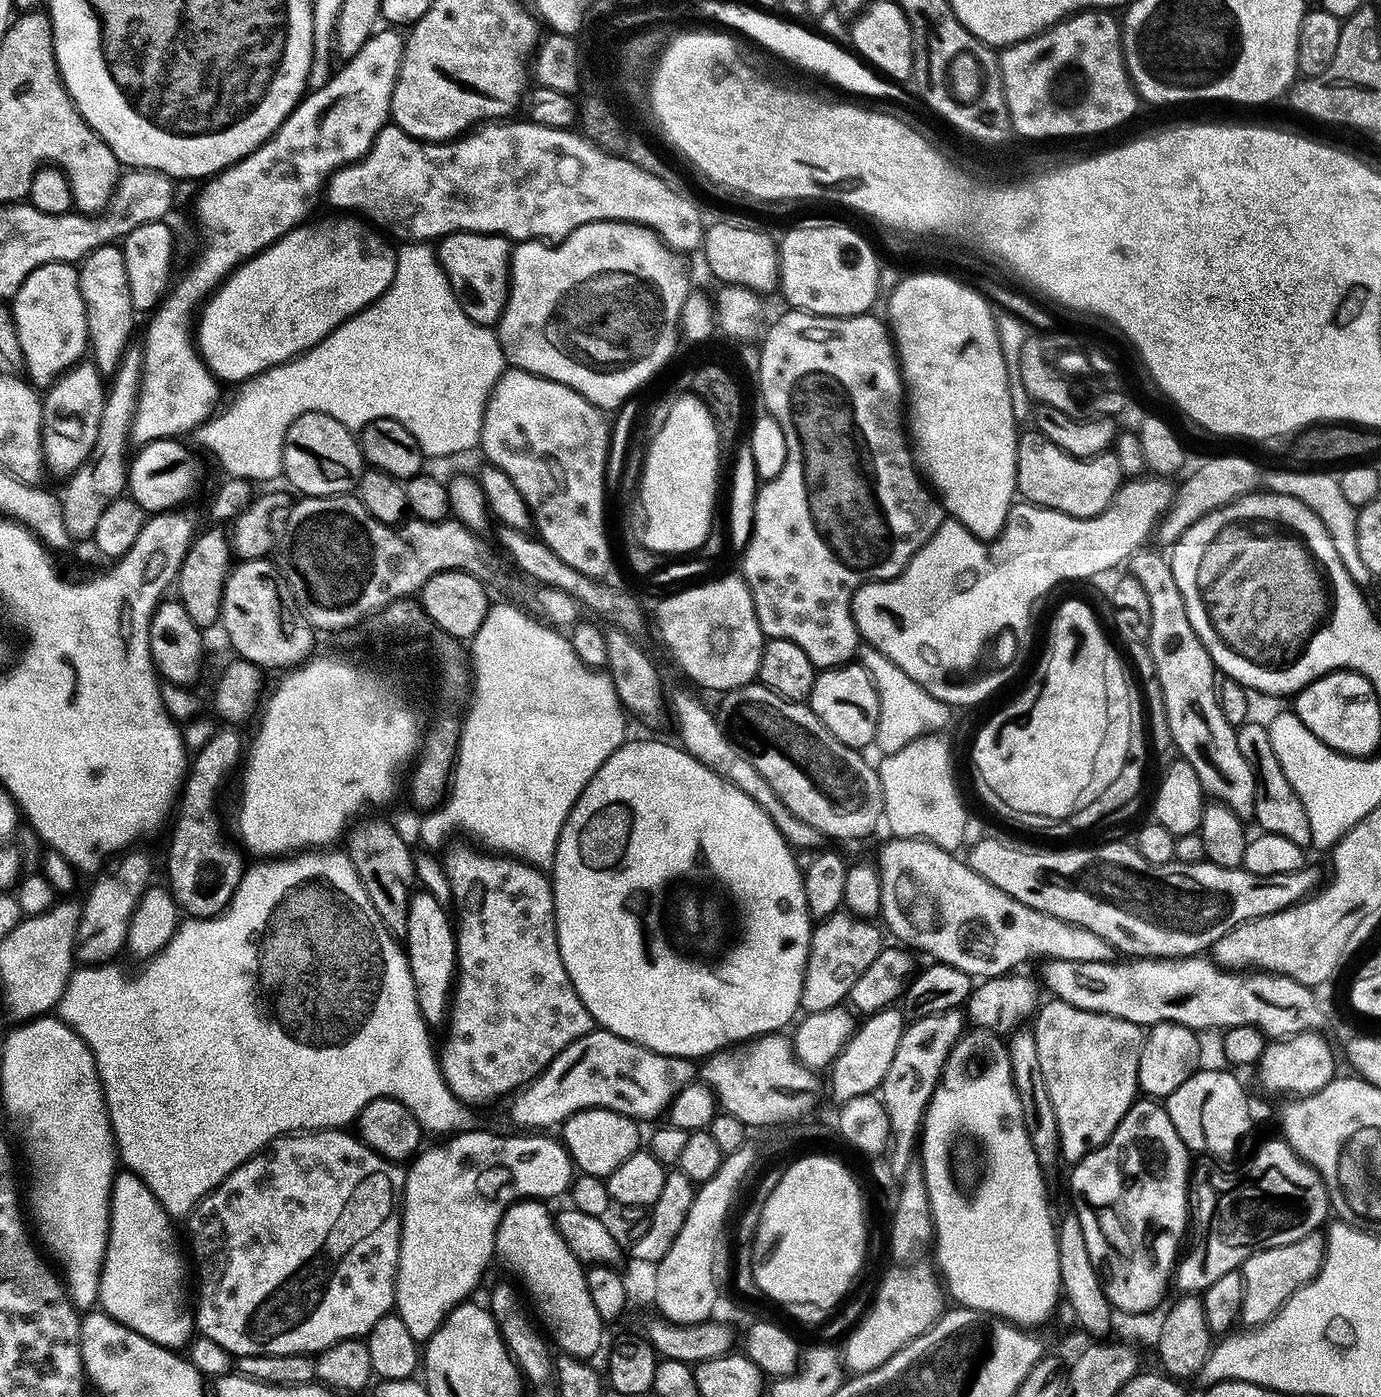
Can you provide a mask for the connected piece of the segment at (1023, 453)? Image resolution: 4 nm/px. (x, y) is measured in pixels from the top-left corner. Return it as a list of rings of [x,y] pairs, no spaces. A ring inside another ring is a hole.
[[[1035,430],[1025,431],[1021,435],[1016,467],[1018,492],[1027,503],[1035,504],[1038,508],[1049,508],[1070,518],[1089,520],[1100,516],[1114,503],[1124,479],[1115,455],[1105,454],[1083,460],[1066,454]]]

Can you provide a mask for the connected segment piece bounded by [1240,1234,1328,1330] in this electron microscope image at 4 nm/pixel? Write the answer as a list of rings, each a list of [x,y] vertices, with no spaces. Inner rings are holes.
[[[1317,1234],[1302,1238],[1302,1242],[1278,1246],[1274,1250],[1266,1250],[1251,1256],[1242,1269],[1246,1294],[1240,1320],[1248,1323],[1247,1327],[1252,1330],[1268,1324],[1280,1313],[1280,1309],[1286,1306],[1286,1302],[1290,1302],[1290,1298],[1298,1294],[1298,1290],[1302,1290],[1315,1280],[1316,1275],[1322,1270],[1326,1253],[1328,1245],[1325,1237]]]

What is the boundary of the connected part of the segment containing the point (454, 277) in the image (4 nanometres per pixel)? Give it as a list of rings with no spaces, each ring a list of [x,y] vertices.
[[[459,232],[453,236],[446,236],[438,244],[438,259],[444,273],[448,275],[448,281],[452,289],[456,291],[456,297],[463,303],[466,314],[476,324],[483,328],[495,329],[499,325],[500,317],[508,307],[510,295],[510,281],[512,279],[512,253],[513,241],[504,236],[483,236],[477,232]]]

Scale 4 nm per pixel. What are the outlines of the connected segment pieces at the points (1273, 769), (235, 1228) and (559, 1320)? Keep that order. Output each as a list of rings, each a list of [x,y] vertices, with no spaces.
[[[1249,722],[1237,731],[1238,746],[1242,749],[1242,758],[1250,762],[1256,775],[1256,818],[1261,833],[1278,834],[1278,838],[1286,838],[1296,846],[1308,850],[1312,848],[1312,831],[1310,818],[1306,814],[1306,806],[1302,806],[1302,798],[1290,786],[1290,778],[1286,778],[1286,770],[1282,770],[1282,762],[1278,762],[1278,754],[1274,754],[1274,746],[1270,746],[1270,734],[1262,723]]]
[[[348,1130],[306,1132],[281,1136],[263,1152],[230,1173],[205,1200],[196,1206],[192,1223],[192,1252],[200,1256],[200,1305],[194,1308],[199,1335],[216,1342],[233,1358],[256,1356],[307,1356],[319,1354],[344,1340],[360,1340],[396,1307],[396,1273],[400,1258],[401,1221],[398,1219],[398,1184],[393,1161],[384,1159],[359,1135]]]
[[[525,1199],[518,1201],[503,1216],[497,1230],[495,1255],[502,1260],[525,1284],[530,1292],[536,1310],[544,1322],[543,1327],[550,1330],[553,1343],[558,1344],[567,1357],[581,1360],[592,1360],[601,1348],[604,1340],[606,1322],[595,1309],[594,1300],[590,1296],[587,1269],[573,1254],[561,1232],[556,1228],[555,1217],[550,1214],[543,1201]]]

